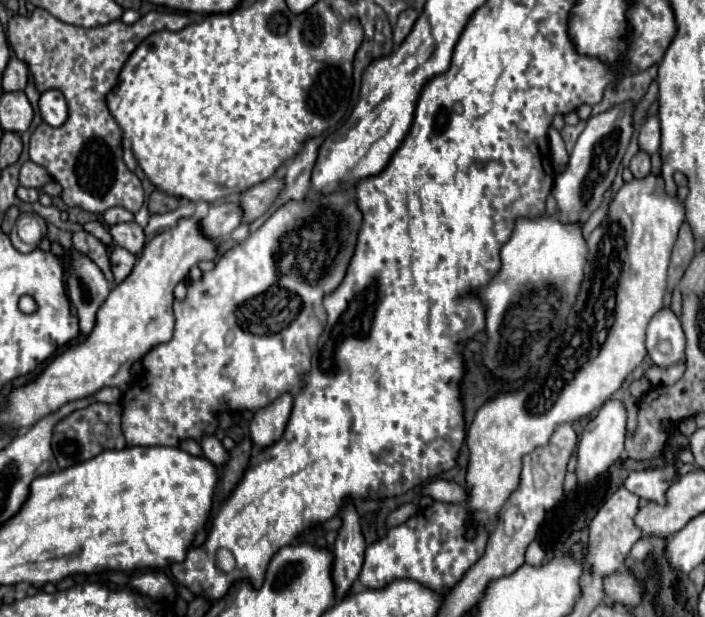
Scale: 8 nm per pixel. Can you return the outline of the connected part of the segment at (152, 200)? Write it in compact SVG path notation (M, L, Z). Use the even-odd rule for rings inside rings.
M155 189L149 195L149 203L147 205L149 205L149 213L167 213L167 211L173 211L179 205L179 199Z

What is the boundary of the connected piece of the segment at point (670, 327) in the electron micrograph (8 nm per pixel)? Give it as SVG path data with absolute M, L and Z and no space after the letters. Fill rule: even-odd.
M661 309L647 327L647 355L657 367L671 367L685 359L685 335L671 309Z

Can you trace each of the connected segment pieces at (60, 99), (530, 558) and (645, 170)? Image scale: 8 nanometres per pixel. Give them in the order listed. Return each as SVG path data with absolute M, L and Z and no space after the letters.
M55 89L45 91L39 99L39 111L47 125L51 125L51 127L63 125L67 119L67 103L65 103L63 93L59 93Z
M533 541L529 547L527 547L527 553L525 553L525 561L529 565L541 565L545 559L545 551L541 549L541 545L537 541Z
M639 151L639 153L633 157L633 161L631 161L629 167L631 167L631 173L633 173L635 179L647 177L647 175L651 173L651 161L649 161L649 155L647 155L645 151Z

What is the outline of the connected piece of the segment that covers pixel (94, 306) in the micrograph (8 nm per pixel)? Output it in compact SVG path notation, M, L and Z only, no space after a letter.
M71 251L69 271L67 271L67 293L77 309L81 333L91 333L95 325L95 313L111 291L103 271L79 251Z

